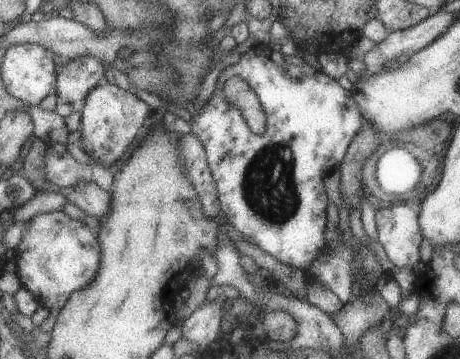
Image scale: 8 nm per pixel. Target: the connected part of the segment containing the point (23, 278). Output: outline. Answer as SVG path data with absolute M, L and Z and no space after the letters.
M63 210L36 215L29 221L30 226L16 248L18 278L22 286L34 292L42 305L62 311L75 292L88 288L98 278L104 256L102 242L84 220L71 218Z

